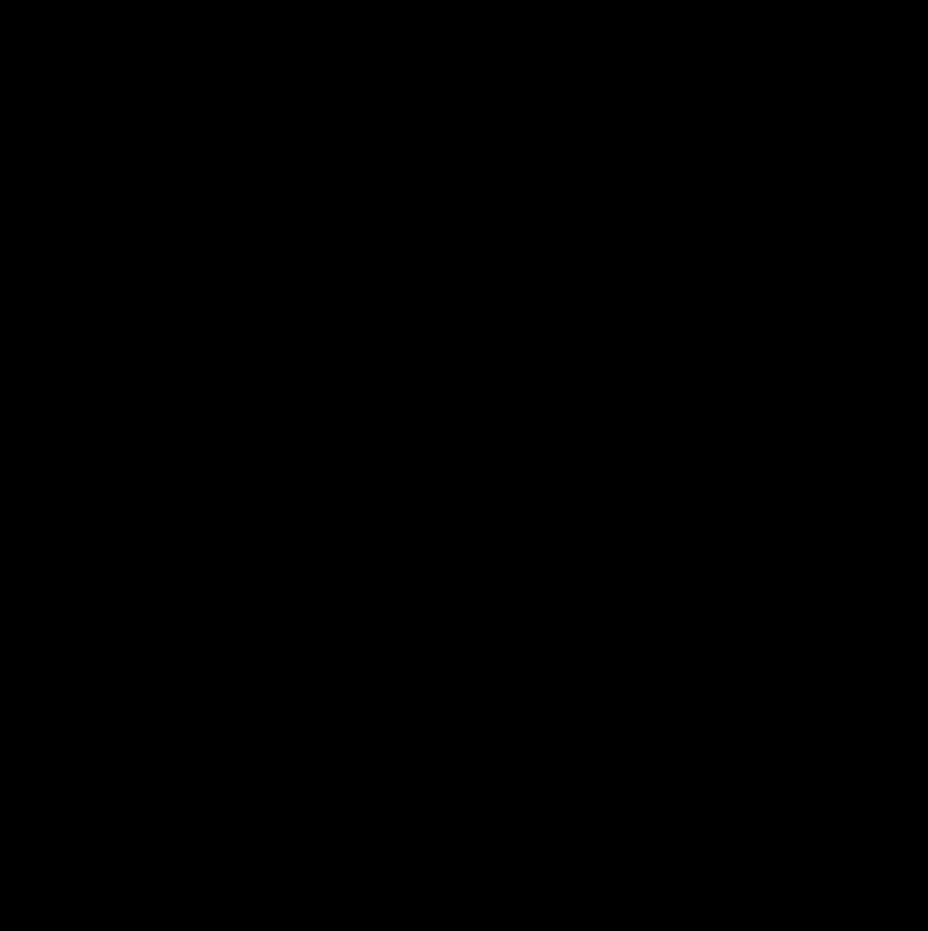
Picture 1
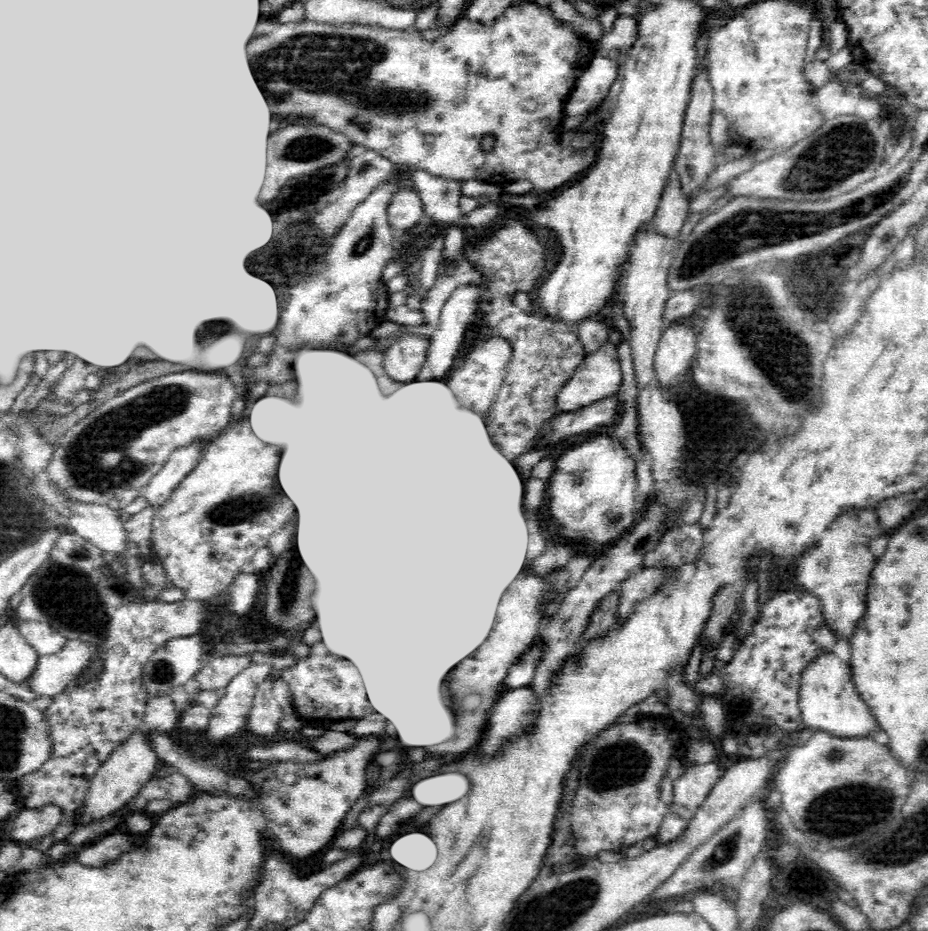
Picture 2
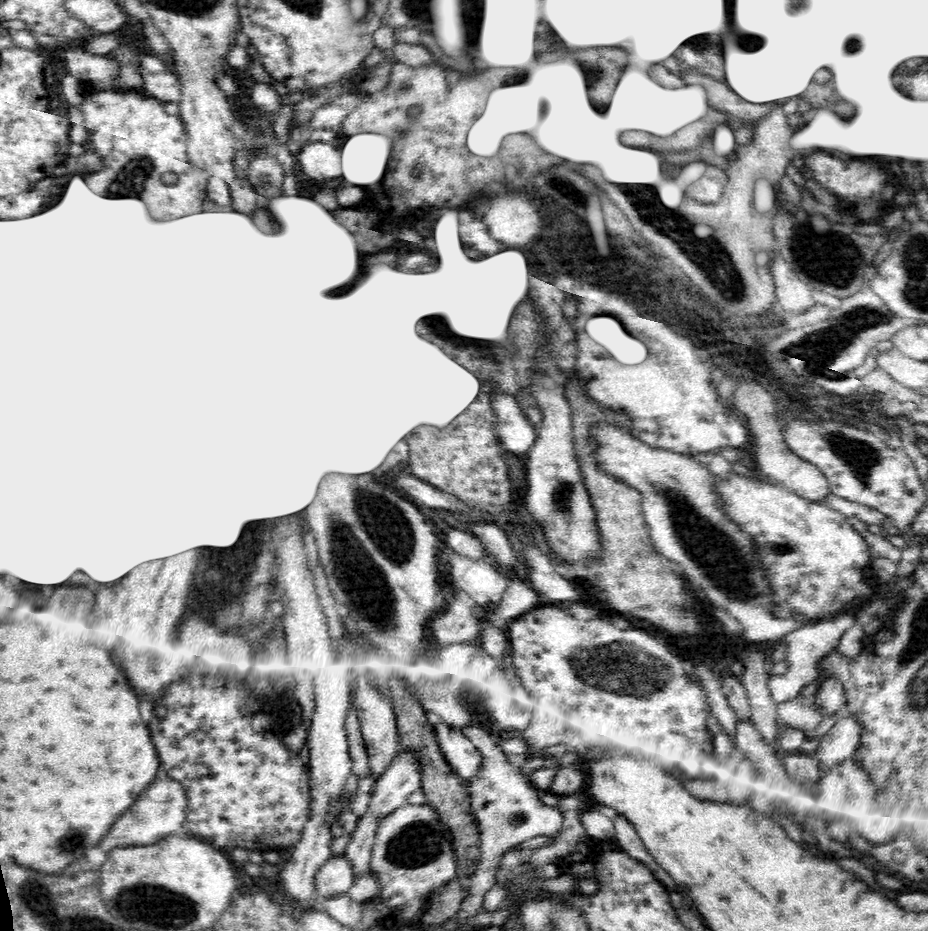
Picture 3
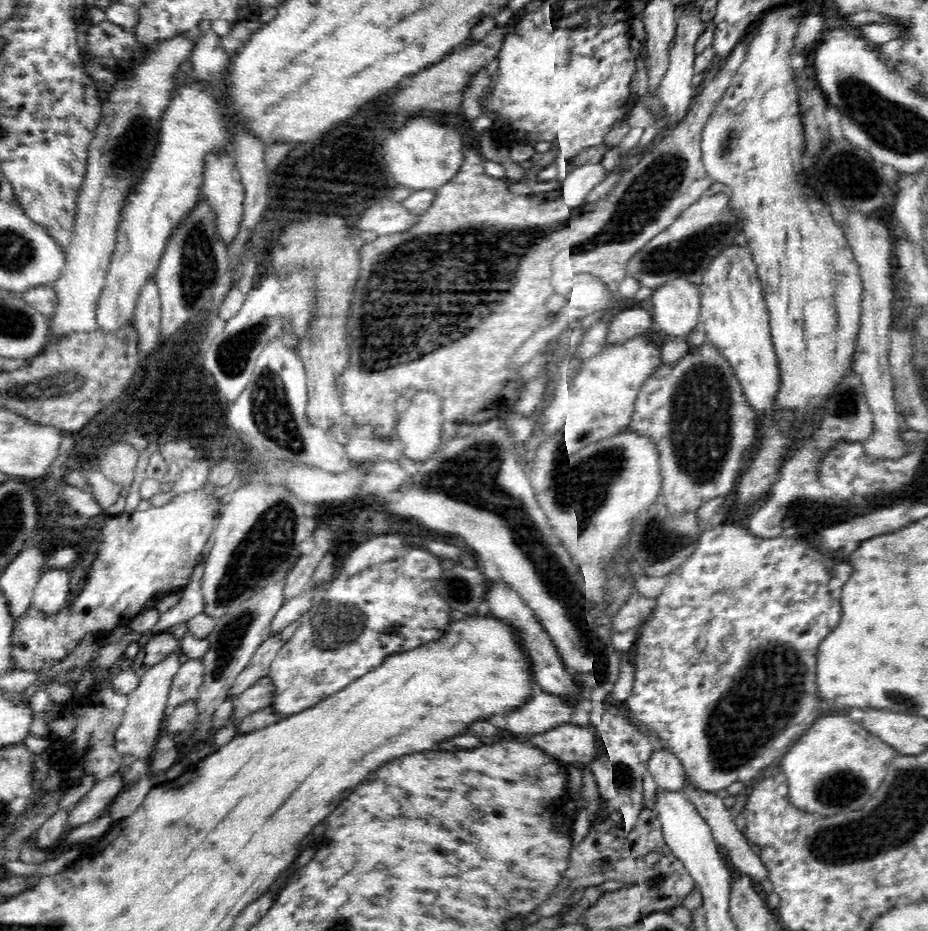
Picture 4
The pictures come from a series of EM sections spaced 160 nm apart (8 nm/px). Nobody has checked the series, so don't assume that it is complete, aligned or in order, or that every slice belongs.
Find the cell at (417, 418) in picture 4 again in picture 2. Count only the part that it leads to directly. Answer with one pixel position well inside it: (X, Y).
(457, 313)

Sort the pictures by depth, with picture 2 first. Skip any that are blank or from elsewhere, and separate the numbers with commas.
2, 3, 4

